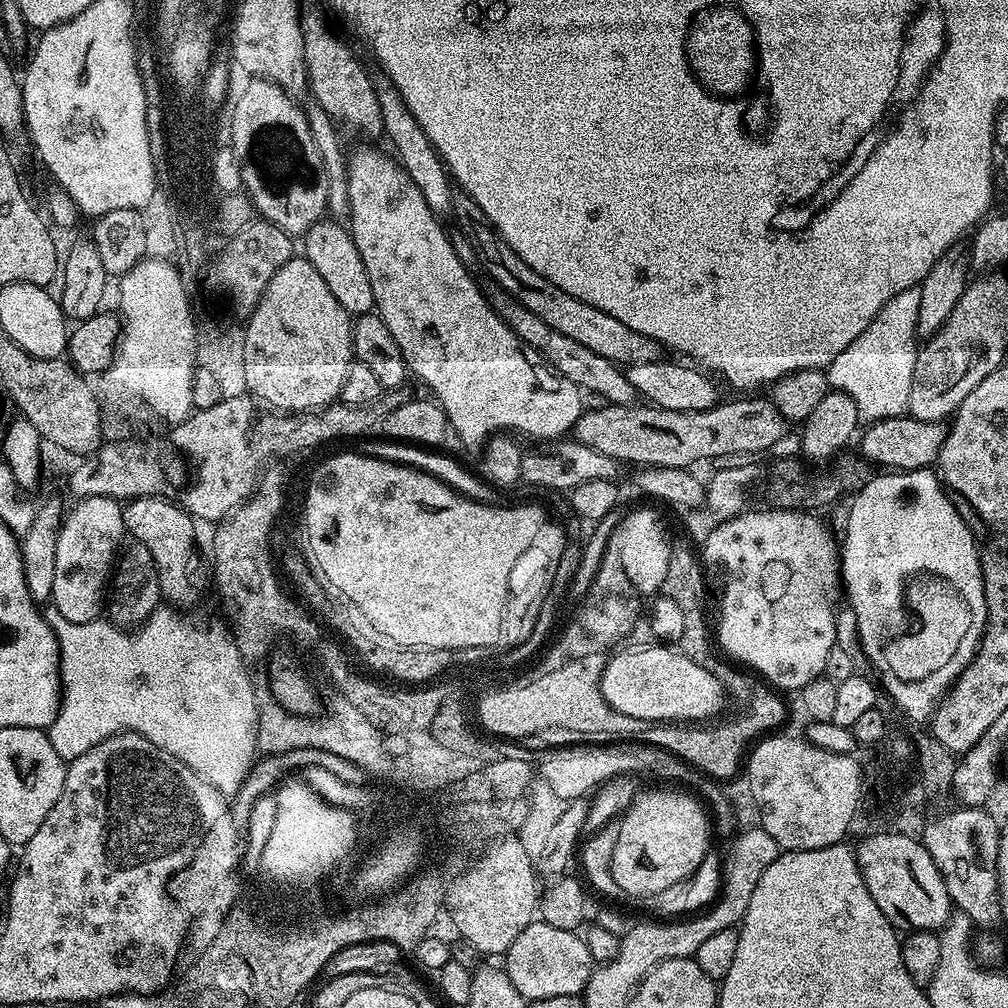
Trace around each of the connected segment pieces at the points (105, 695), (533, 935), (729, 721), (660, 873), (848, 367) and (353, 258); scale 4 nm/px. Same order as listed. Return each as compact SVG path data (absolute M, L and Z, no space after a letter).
M161 606L155 608L150 614L150 618L139 625L133 631L136 633L131 636L128 633L131 631L125 630L121 625L108 618L99 618L90 622L82 622L81 624L71 624L66 622L66 618L62 618L62 614L58 614L58 610L54 607L45 607L43 613L48 620L48 625L54 630L56 641L60 647L60 687L62 689L60 711L57 712L51 728L47 729L47 734L54 746L54 750L58 750L58 754L65 762L77 760L79 756L86 754L86 750L98 746L106 738L119 736L121 732L127 730L136 732L139 736L145 736L148 740L153 740L154 746L164 748L174 758L186 762L186 766L190 766L199 776L206 778L206 782L213 784L225 798L231 798L235 795L236 791L242 787L243 780L247 778L248 772L251 771L253 764L258 759L256 746L256 699L254 698L254 691L251 690L248 672L244 668L243 660L239 656L238 646L235 645L232 639L227 623L208 624L203 629L200 626L196 626L195 622L188 617L191 615L185 614L172 606Z
M533 922L514 938L502 957L502 967L508 973L514 990L531 1002L538 998L580 996L594 971L594 961L583 935L570 930L558 930L543 922Z
M728 662L725 666L716 669L716 678L720 681L730 704L732 700L732 708L725 707L719 719L712 722L717 724L661 722L658 730L653 733L653 739L667 751L688 762L693 769L705 777L716 782L725 782L724 780L730 779L735 774L736 767L739 764L741 767L742 757L749 745L775 733L779 729L776 727L784 720L783 698L785 697L763 679L752 674L747 675L739 676L733 669L733 665Z
M641 791L636 796L627 811L619 817L618 842L614 842L614 858L612 859L614 882L618 882L621 893L625 897L628 895L649 898L662 893L667 887L683 885L695 874L704 855L710 851L710 844L708 844L710 816L705 805L701 804L684 792Z
M919 287L902 290L884 309L830 362L826 369L828 386L833 392L841 392L854 398L861 421L875 422L903 416L910 406L910 386L918 351L916 323L918 322Z
M319 220L304 235L304 256L328 284L330 292L337 299L338 304L352 316L371 313L375 309L373 302L373 287L366 274L365 264L358 254L357 246L353 242L349 231L337 224L337 221Z

